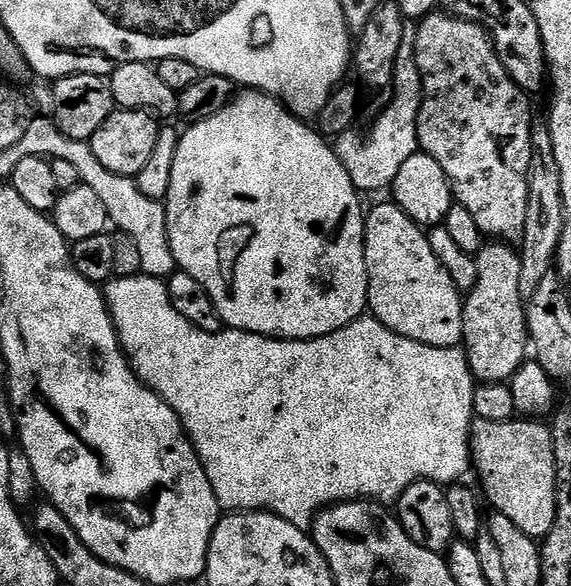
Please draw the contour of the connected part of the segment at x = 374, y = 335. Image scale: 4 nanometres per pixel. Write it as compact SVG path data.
M139 274L118 276L105 285L106 303L114 315L118 327L118 337L126 350L127 357L135 372L149 384L163 399L169 401L174 412L182 420L194 442L194 448L202 459L208 478L218 495L219 505L226 510L265 510L283 516L288 522L299 526L310 526L315 516L332 504L344 500L369 498L379 502L397 502L417 480L432 480L443 486L461 481L466 471L472 468L470 439L476 419L474 415L474 389L476 377L472 360L461 347L437 348L404 338L388 326L375 320L373 315L363 314L348 326L315 340L280 340L277 336L261 336L255 332L219 330L209 332L198 328L174 304L170 289L161 279Z

